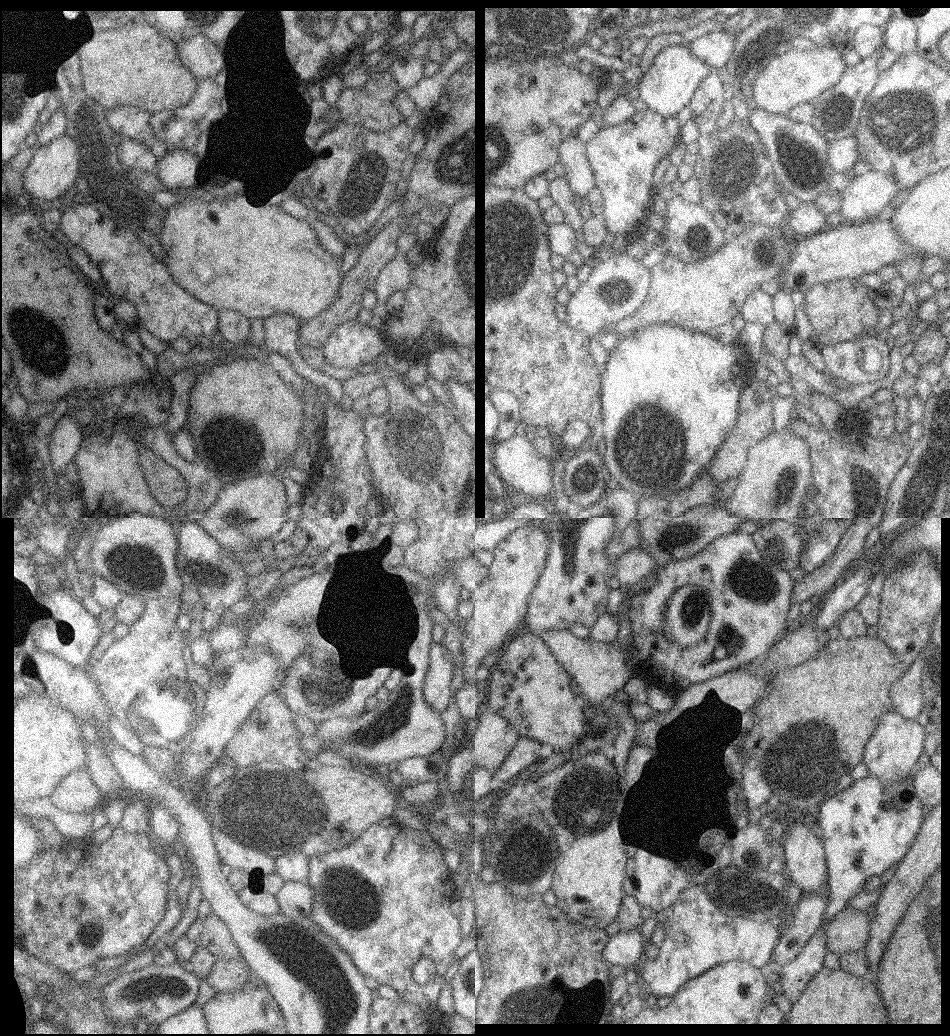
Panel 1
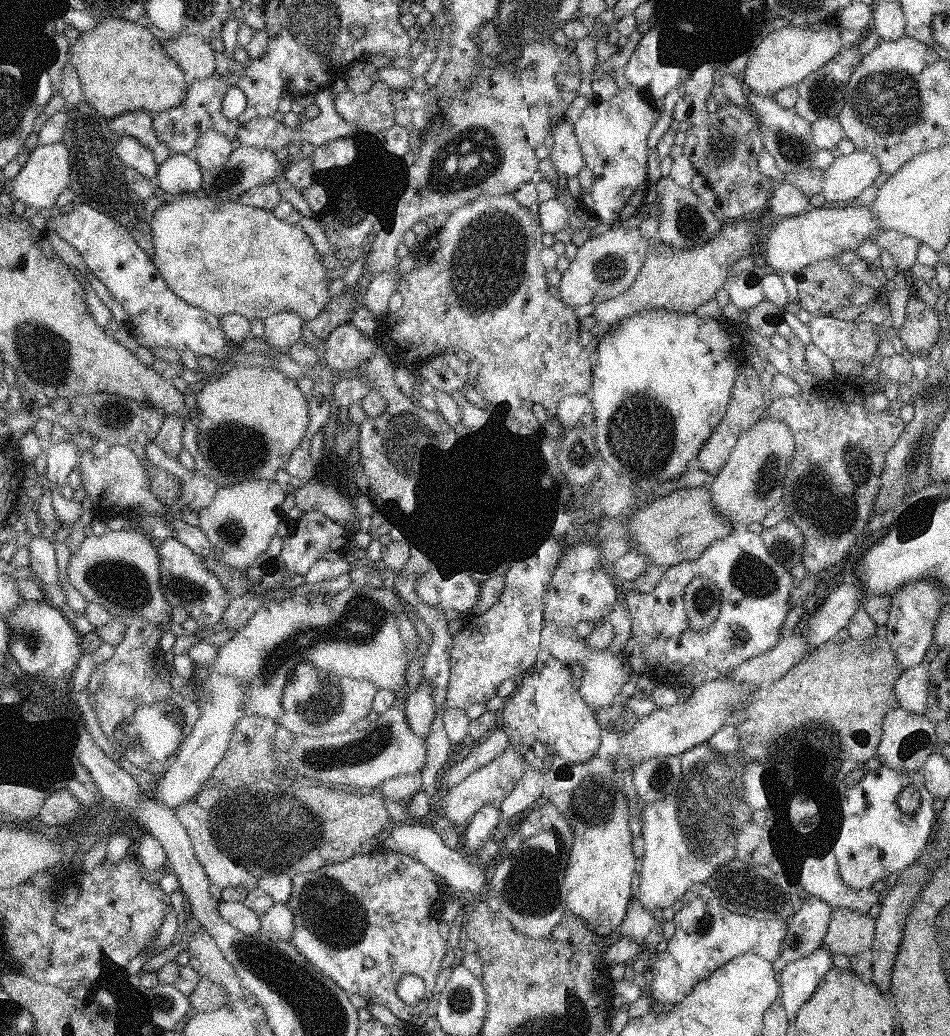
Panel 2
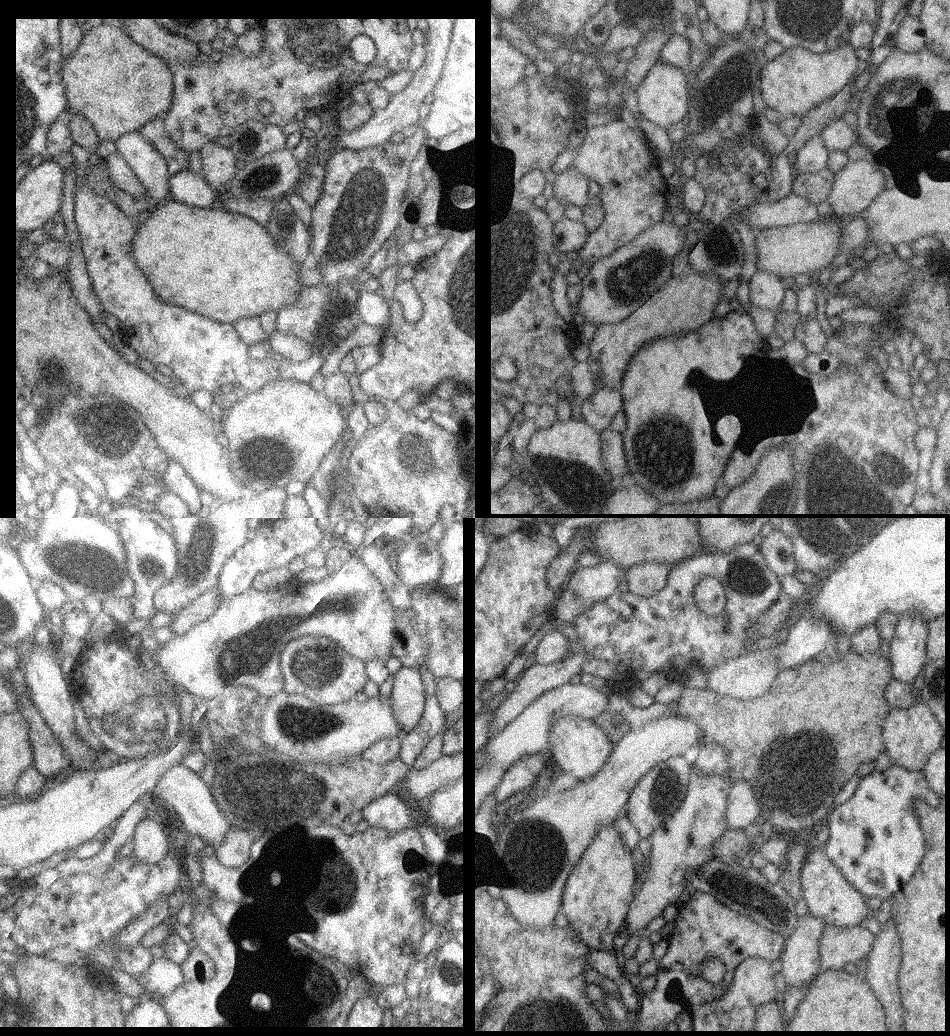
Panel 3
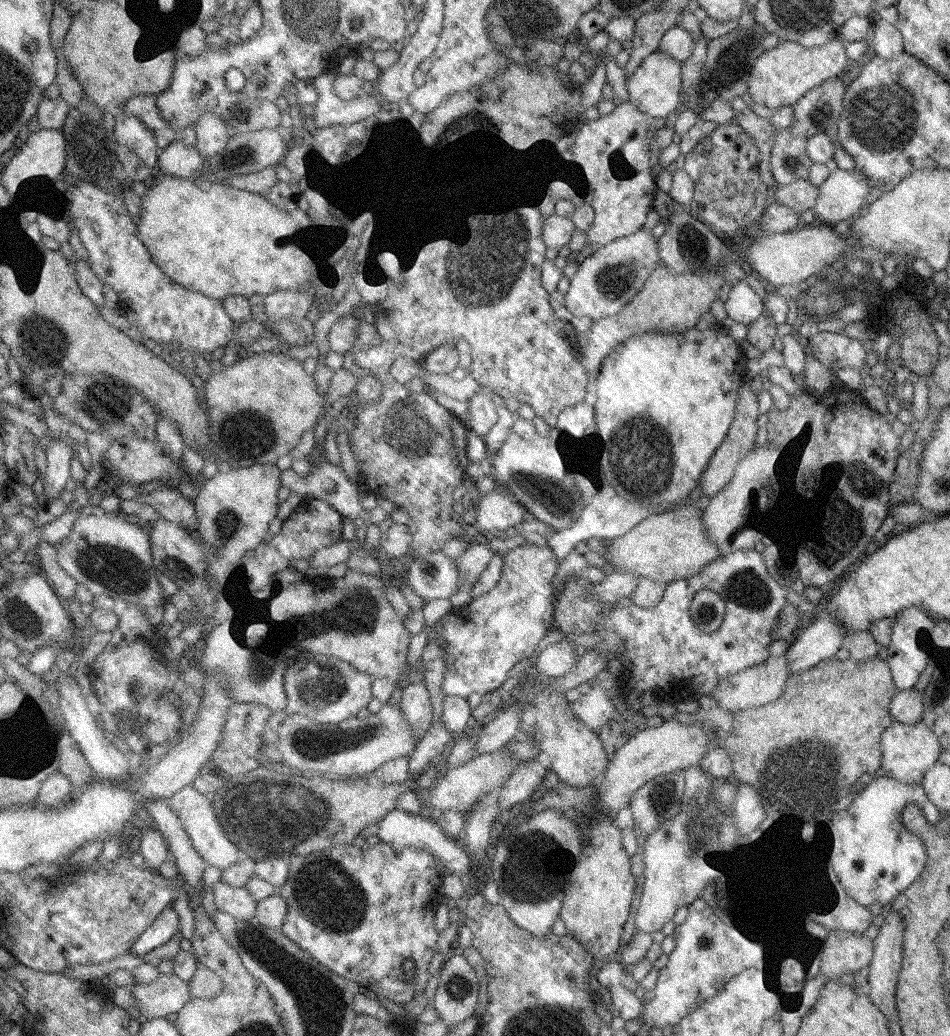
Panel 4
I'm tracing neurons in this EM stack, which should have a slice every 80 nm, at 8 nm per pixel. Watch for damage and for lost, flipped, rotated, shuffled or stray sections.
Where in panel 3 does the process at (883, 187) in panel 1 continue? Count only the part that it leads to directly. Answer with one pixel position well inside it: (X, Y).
(854, 188)

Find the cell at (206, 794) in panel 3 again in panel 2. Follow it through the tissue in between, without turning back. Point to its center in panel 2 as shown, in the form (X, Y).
(224, 871)

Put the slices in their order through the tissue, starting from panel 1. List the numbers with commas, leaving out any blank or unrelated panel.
1, 2, 4, 3

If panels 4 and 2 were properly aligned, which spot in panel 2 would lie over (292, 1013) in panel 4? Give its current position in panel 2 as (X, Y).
(293, 1028)

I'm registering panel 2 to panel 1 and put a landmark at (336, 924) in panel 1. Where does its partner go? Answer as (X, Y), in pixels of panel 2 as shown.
(324, 942)

